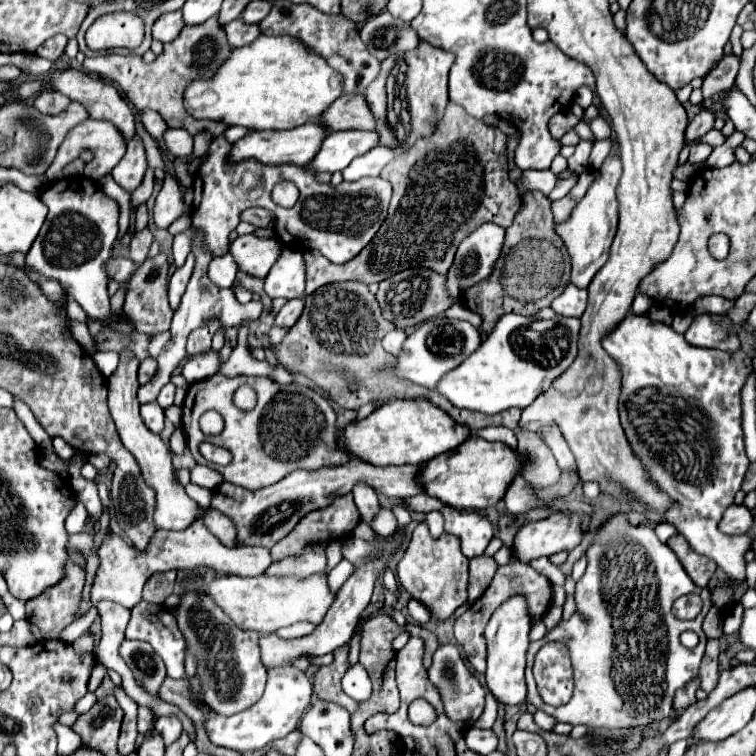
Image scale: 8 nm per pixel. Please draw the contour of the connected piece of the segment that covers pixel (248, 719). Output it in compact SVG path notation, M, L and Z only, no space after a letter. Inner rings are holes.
M280 667L280 669L268 669L268 683L262 699L254 703L250 709L222 717L216 713L210 713L210 719L206 721L208 737L214 745L228 747L234 751L256 751L268 745L270 741L276 741L280 737L286 737L292 733L292 729L298 727L300 717L304 715L304 709L312 705L312 681L306 673L302 673L296 667Z

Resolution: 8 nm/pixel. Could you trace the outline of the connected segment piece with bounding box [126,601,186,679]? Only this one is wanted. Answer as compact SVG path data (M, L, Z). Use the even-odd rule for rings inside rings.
M140 601L136 607L132 607L132 617L126 627L126 639L138 639L148 641L154 651L162 657L168 677L180 679L186 677L184 673L184 639L176 625L174 615L154 603Z

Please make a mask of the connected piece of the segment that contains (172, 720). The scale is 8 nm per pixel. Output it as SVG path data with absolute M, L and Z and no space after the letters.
M162 715L158 719L158 729L160 729L166 745L170 745L172 741L176 741L180 737L182 723L180 723L180 719L176 715Z

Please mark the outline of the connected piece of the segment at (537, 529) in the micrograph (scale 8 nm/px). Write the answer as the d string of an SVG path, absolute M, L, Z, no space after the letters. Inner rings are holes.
M552 513L546 519L526 523L516 533L514 557L528 563L542 555L550 557L558 551L572 551L582 537L582 517L578 513Z

